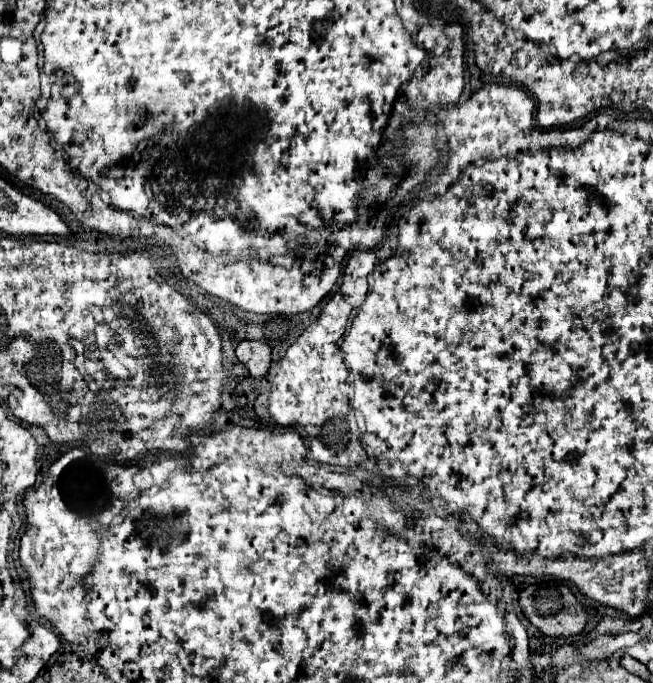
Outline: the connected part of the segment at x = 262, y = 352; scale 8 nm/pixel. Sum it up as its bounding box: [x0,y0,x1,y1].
[236,340,270,378]

